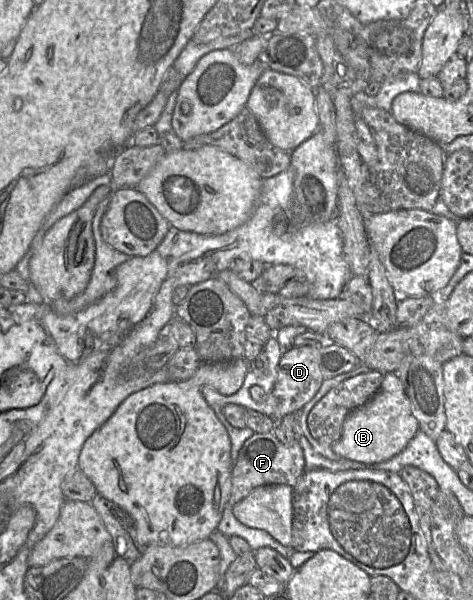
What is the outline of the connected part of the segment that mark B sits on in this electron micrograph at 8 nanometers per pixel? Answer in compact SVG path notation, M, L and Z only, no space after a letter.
M394 372L385 373L378 391L363 406L351 411L342 424L341 436L331 449L343 459L365 464L380 463L400 453L419 430L411 403Z

